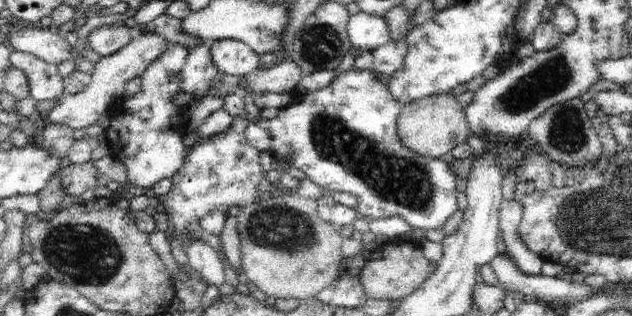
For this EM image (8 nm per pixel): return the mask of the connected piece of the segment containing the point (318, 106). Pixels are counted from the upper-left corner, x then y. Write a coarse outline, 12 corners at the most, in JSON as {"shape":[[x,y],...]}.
{"shape":[[375,69],[341,72],[271,119],[258,151],[292,152],[358,218],[439,232],[457,212],[446,158],[396,127],[404,104]]}

